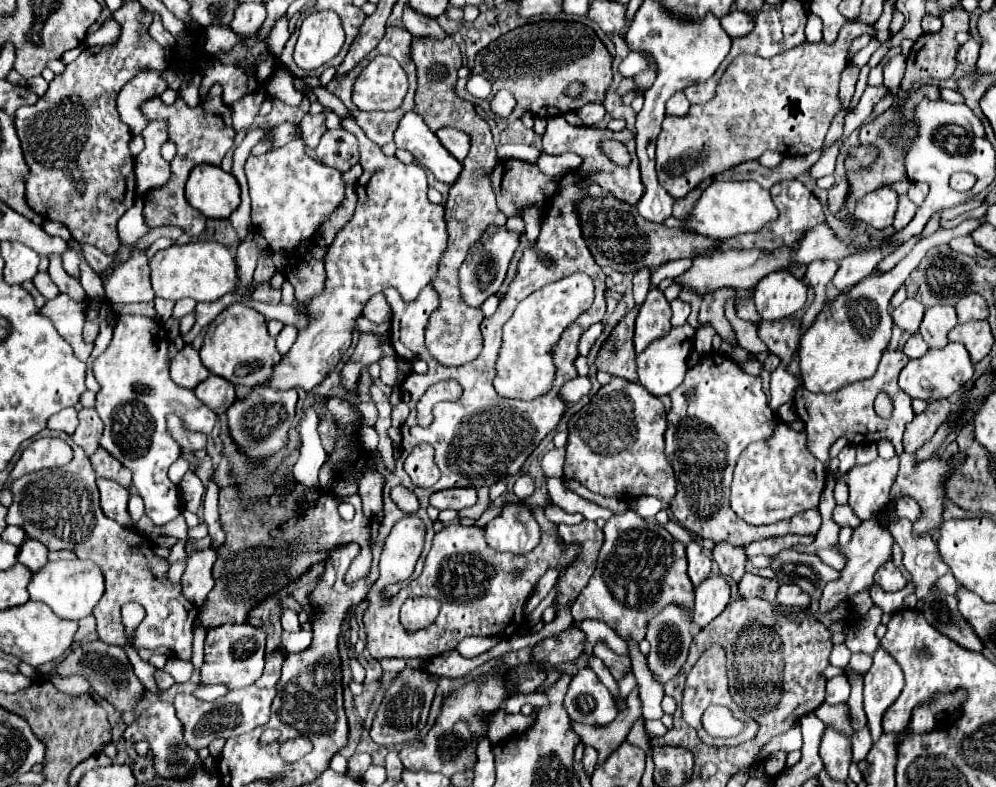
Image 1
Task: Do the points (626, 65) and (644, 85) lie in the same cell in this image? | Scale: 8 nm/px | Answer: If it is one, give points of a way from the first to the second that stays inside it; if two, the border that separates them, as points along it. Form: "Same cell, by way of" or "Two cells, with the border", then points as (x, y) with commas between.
Two cells, with the border (633, 79), (634, 76), (638, 75), (643, 71), (647, 71), (647, 69), (651, 67), (650, 58)

